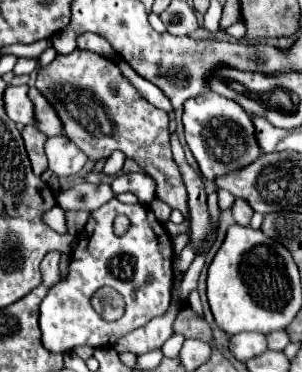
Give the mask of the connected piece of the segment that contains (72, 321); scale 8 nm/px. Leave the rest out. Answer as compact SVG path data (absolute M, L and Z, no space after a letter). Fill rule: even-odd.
M111 199L111 203L91 213L79 235L79 247L71 257L69 277L59 281L41 303L39 325L43 327L43 345L53 353L67 353L79 345L113 347L129 331L163 315L171 303L171 287L173 247L164 226L157 223L147 205L125 205ZM119 213L131 221L127 233L121 237L113 233L113 221ZM101 287L113 287L125 297L125 315L115 323L103 321L89 303L91 295Z

